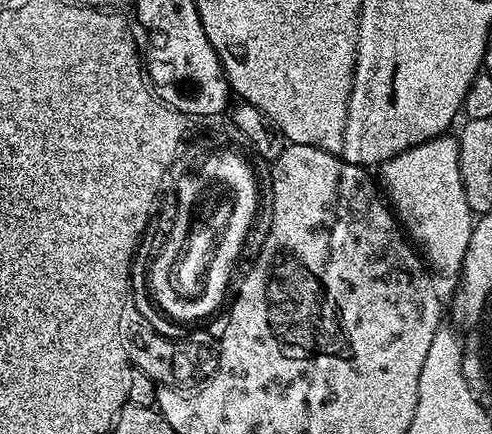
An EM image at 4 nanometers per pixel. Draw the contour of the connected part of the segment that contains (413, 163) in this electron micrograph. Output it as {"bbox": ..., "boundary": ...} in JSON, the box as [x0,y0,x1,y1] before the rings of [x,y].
{"bbox":[378,136,474,278],"boundary":[[[455,136],[435,137],[399,153],[394,159],[385,161],[378,169],[383,192],[396,220],[400,222],[411,244],[418,250],[425,266],[437,278],[455,278],[459,274],[466,259],[466,247],[470,247],[470,235],[474,224],[474,214],[470,203],[466,203],[466,193],[462,187],[462,173],[458,171],[459,146],[460,142]]]}

